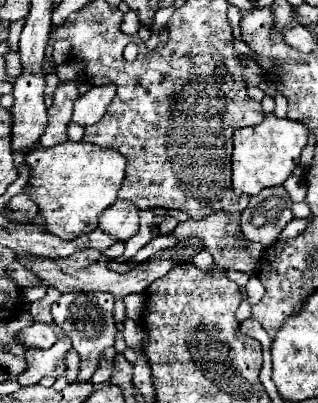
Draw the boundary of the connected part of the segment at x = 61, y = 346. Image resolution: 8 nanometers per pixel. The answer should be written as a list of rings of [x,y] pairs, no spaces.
[[[60,338],[54,346],[44,348],[44,350],[40,350],[40,348],[26,350],[26,354],[24,354],[26,370],[18,376],[18,384],[20,386],[32,386],[32,384],[40,382],[44,376],[60,378],[66,370],[64,356],[68,350],[70,350],[68,338]]]

